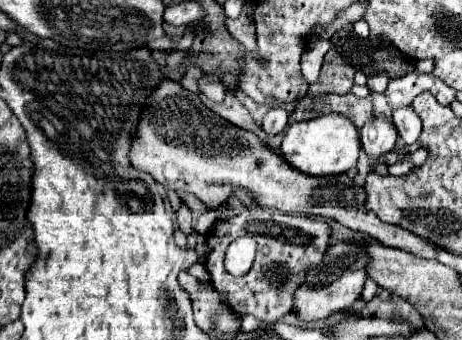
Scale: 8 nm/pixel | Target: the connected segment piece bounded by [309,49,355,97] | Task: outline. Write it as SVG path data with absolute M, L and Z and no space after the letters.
M331 49L325 55L319 81L309 87L309 95L311 97L325 95L325 93L345 95L353 87L353 75L355 75L355 69L349 63L345 63L345 59L335 49Z

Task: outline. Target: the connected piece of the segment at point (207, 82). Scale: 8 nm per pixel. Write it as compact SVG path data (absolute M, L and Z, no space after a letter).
M203 75L199 81L199 89L203 95L217 103L221 103L225 97L225 85L221 85L221 81L215 75Z

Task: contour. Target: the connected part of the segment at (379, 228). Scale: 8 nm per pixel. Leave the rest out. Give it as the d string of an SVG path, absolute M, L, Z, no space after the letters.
M163 81L157 87L157 93L149 97L149 109L145 109L145 117L141 117L141 125L137 127L137 141L133 143L131 149L131 161L137 169L151 173L155 181L165 185L167 189L175 191L187 191L197 195L209 209L215 209L217 205L225 203L231 195L235 193L245 193L253 201L257 201L265 209L279 209L283 213L305 213L305 215L321 215L321 217L331 217L339 223L343 223L349 229L363 231L371 237L375 237L379 243L395 249L403 249L409 253L417 251L417 241L423 241L415 237L413 233L405 229L397 229L395 225L387 225L379 221L373 213L367 213L363 207L363 195L355 191L355 181L349 179L345 173L343 175L331 175L331 177L311 177L307 173L301 173L293 165L285 161L285 157L263 143L253 131L245 131L211 109L205 107L205 103L199 99L199 95L187 91L181 87L177 81Z

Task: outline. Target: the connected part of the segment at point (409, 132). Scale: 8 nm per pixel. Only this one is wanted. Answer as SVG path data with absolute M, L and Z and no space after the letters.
M411 105L401 107L401 109L395 109L393 111L393 121L395 121L395 127L397 127L399 135L403 137L403 141L407 145L411 145L413 141L419 139L421 119L417 117L417 113L415 113L415 109Z

